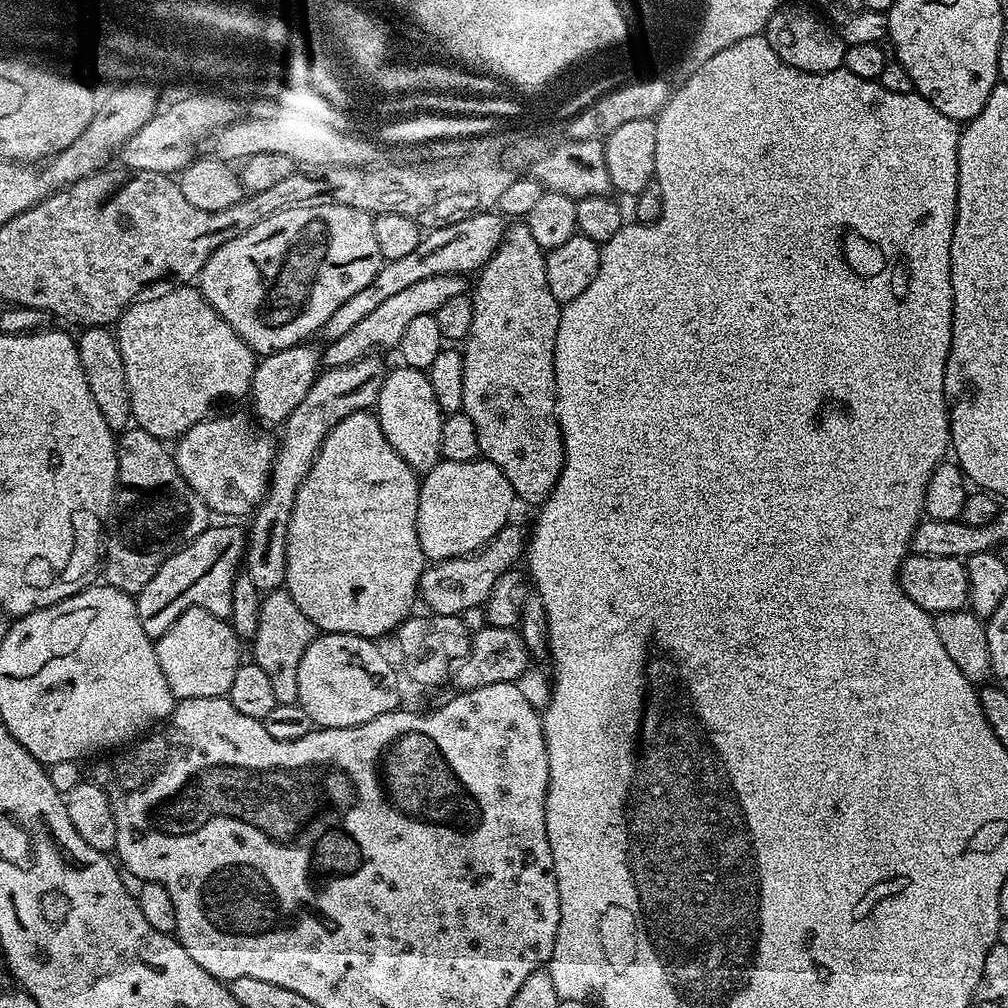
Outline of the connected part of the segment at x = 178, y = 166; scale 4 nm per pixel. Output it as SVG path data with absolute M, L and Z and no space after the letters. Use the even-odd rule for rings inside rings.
M196 92L193 96L184 96L177 104L168 109L157 111L156 115L138 130L124 144L118 153L126 167L137 172L167 172L180 174L189 164L197 159L200 143L204 139L215 137L220 129L228 124L234 124L241 119L240 104L228 96L219 96L216 92Z

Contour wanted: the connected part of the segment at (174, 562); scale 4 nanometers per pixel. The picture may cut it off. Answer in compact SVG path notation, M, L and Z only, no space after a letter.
M224 522L221 528L210 526L202 534L198 534L189 544L185 544L168 557L163 566L146 582L142 591L135 593L136 609L138 618L142 622L142 630L153 638L160 637L163 632L173 624L179 616L191 608L205 608L210 614L227 618L230 614L230 590L234 584L234 578L238 575L244 558L246 547L246 532L243 527L235 528L235 523Z

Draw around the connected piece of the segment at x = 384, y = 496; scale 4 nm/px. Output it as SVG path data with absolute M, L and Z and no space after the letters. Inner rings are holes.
M371 411L355 412L350 418L342 418L338 426L334 426L328 432L328 437L322 442L302 486L296 491L294 498L294 510L290 514L290 526L288 527L288 545L286 546L286 578L284 587L288 589L290 598L298 605L298 610L314 622L314 626L321 633L345 632L351 636L367 636L369 638L381 638L387 634L395 633L403 620L413 615L415 604L418 604L420 591L420 575L426 567L426 557L422 546L418 542L418 530L416 519L418 518L418 494L420 493L420 480L417 473L412 471L408 463L400 457L386 442L386 434L382 434L380 421Z

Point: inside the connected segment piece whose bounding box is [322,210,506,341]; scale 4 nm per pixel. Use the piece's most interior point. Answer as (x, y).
(462, 247)

